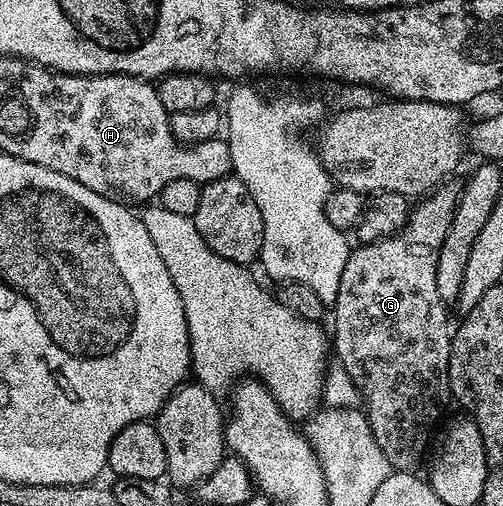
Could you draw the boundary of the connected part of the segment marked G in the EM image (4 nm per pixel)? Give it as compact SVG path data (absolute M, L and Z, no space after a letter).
M441 186L423 197L417 203L420 205L409 211L408 220L399 232L372 244L353 247L342 270L342 282L338 282L338 298L334 305L336 325L330 328L334 356L336 352L339 367L350 374L360 391L370 430L396 470L419 469L424 451L428 452L433 443L438 428L436 423L444 407L450 404L448 367L454 332L451 327L448 329L448 312L444 309L447 307L436 285L438 250L442 250L442 242L446 240L446 230L454 218L458 199L457 189L448 187Z

